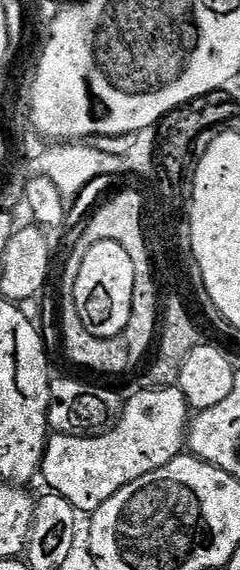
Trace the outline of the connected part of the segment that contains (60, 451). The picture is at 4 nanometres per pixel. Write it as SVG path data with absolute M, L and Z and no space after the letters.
M179 385L167 386L161 390L137 389L132 399L123 403L120 419L111 430L93 438L79 438L69 434L53 433L44 449L44 459L40 465L40 474L49 491L60 494L78 512L97 510L114 492L134 484L142 476L170 464L170 460L179 458L186 446L188 427L190 425L190 407L180 391Z

